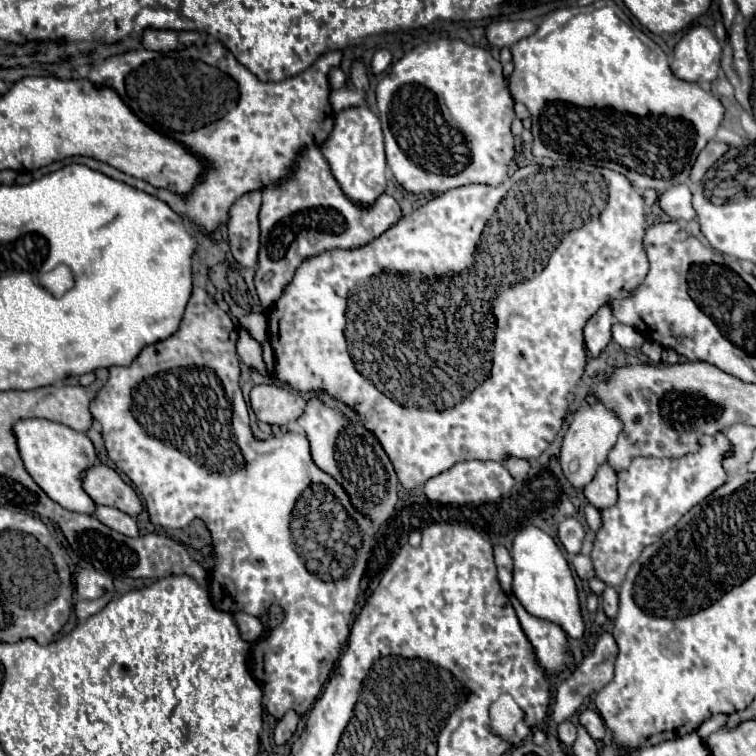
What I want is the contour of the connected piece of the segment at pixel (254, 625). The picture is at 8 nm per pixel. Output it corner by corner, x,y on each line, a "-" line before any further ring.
233,613
233,619
235,619
235,625
237,625
241,637
249,643
257,641
261,637
261,633
265,631
265,625
257,617
251,617
245,613

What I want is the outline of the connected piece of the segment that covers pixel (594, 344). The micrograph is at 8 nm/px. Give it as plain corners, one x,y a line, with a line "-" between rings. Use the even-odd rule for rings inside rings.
609,305
601,307
585,325
583,335
585,335
585,349
589,359
599,357
599,353
609,345
611,341
611,325
613,325
613,315
609,311

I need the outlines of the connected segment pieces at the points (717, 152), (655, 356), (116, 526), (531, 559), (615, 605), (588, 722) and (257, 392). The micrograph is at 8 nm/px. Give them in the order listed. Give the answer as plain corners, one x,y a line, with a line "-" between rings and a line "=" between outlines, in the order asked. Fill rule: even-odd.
709,141
707,147
699,153
693,169
691,169
691,181
701,181
705,177
705,171
721,157
725,155
725,151
729,151
727,143
721,141
=
645,341
641,345
641,353
645,353
653,363
661,361
661,351
663,351
663,347
659,343
655,343
655,341
=
97,507
95,517
101,519
101,523
105,523
107,527
111,527
117,533
123,533
127,537
139,537
139,529
137,529
137,521
129,515
125,515
119,509
113,507
=
525,527
525,531
519,531
513,539
511,557
515,565
513,593
527,609
527,613
537,619
547,619
559,625
571,639
583,637
585,621
581,615
577,585
567,559
553,541
553,537
549,537
539,527
=
607,587
601,595
601,605
603,605
603,611
609,619
615,619
617,617
617,609
619,609
619,595
617,595
617,589
615,587
=
585,709
581,715
579,715
579,723
587,729
587,733
595,739
595,741
601,741
603,735
605,735
605,723
601,719
601,715
593,709
=
255,385
251,389
251,409
255,411
257,419
269,425
287,425
295,421
303,409
305,399
301,395
293,395
285,387
277,385

